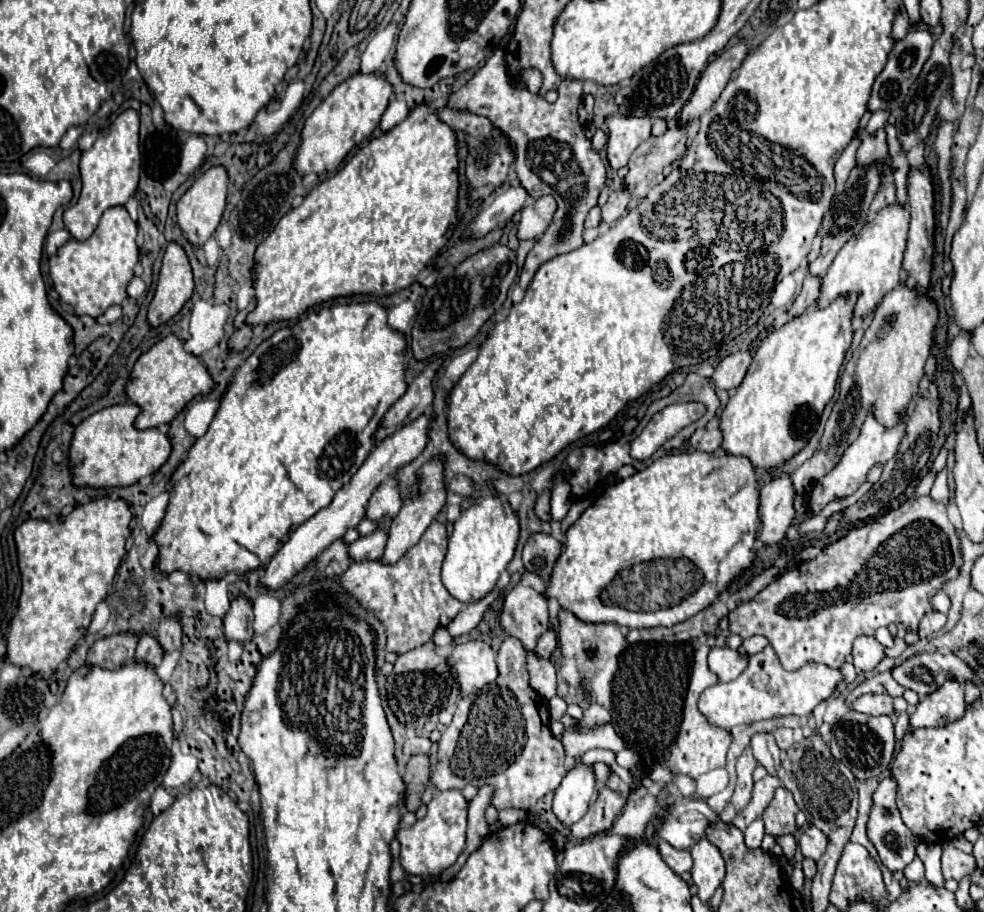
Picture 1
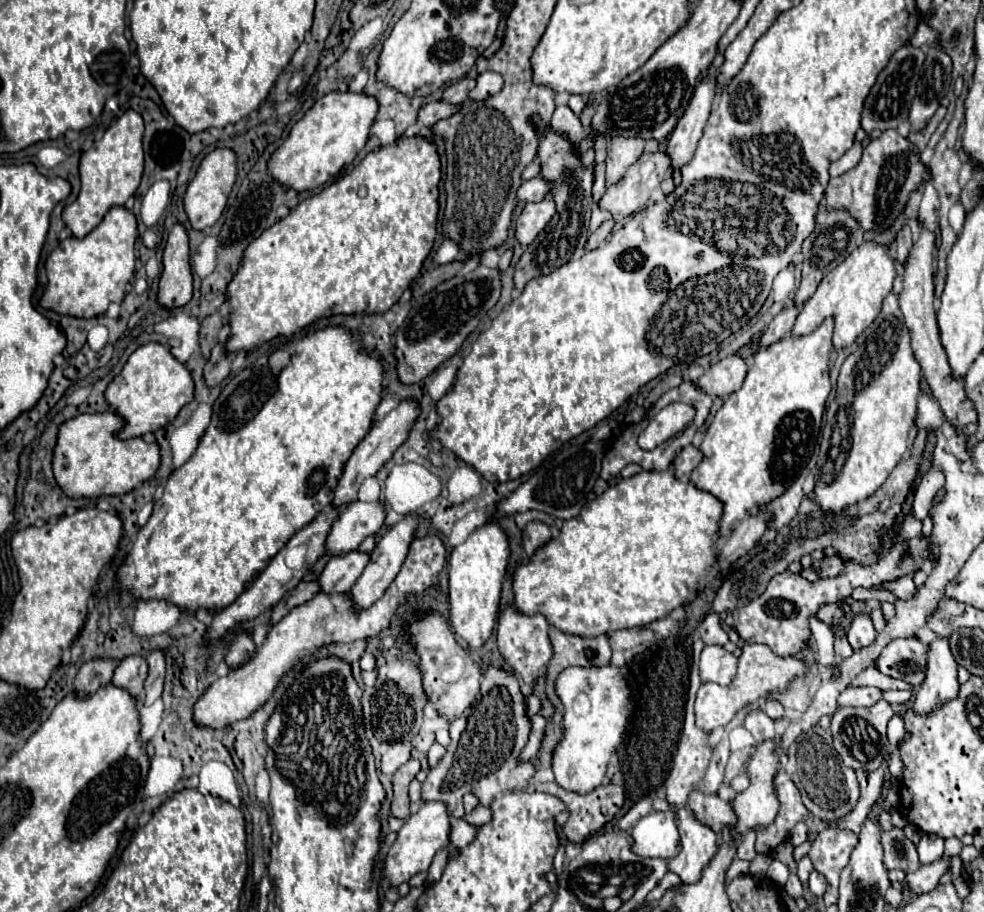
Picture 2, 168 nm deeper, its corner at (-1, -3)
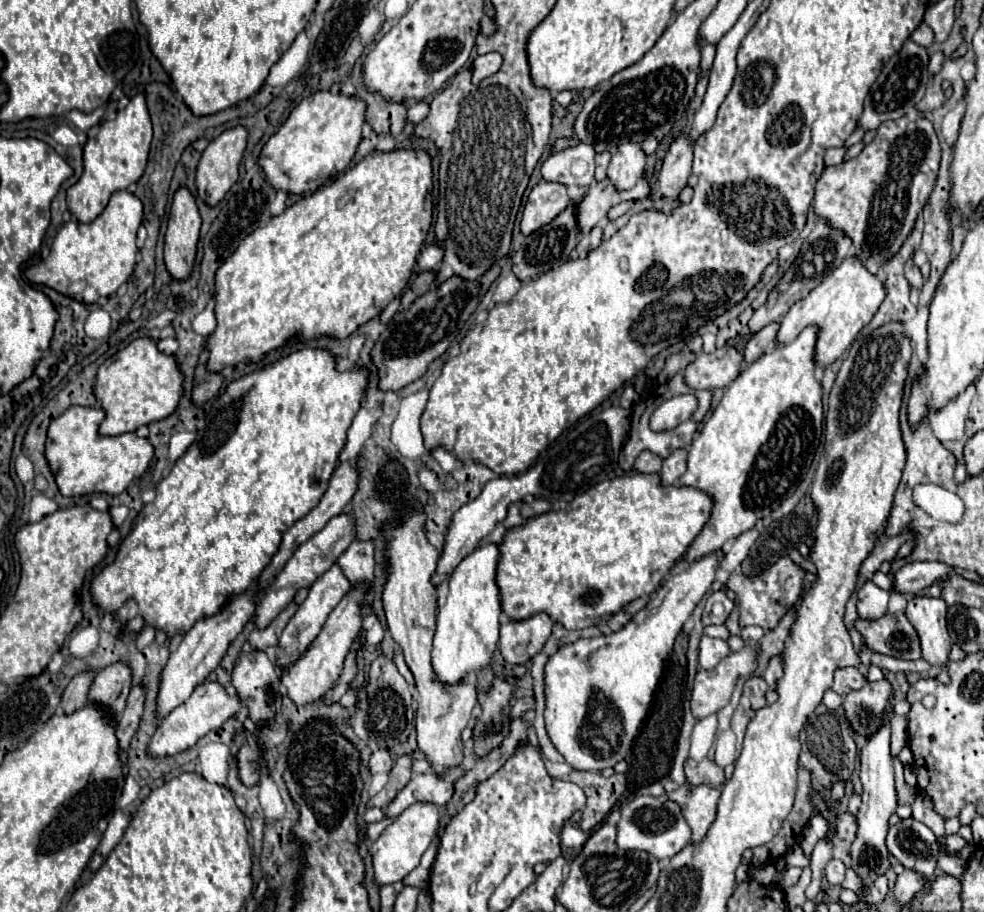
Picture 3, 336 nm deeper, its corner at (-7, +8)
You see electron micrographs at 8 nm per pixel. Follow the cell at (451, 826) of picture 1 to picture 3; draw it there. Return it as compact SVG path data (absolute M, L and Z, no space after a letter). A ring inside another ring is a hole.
M417 802L413 806L409 806L401 816L395 818L395 822L391 822L381 836L369 846L369 854L373 860L373 880L377 886L385 886L385 884L395 884L399 880L403 880L413 868L417 868L423 852L429 848L431 840L435 838L437 832L437 822L439 822L439 810L433 804L427 802Z

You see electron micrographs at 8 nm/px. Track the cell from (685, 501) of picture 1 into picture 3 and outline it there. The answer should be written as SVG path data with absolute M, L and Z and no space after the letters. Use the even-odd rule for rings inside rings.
M633 474L603 480L589 488L589 492L575 496L565 510L533 516L525 520L525 524L505 532L503 540L497 544L499 564L495 576L501 608L509 620L527 620L537 612L545 612L551 620L569 630L597 626L631 600L651 596L661 586L665 574L677 564L709 520L711 508L713 502L705 492L687 486L665 488L657 474Z

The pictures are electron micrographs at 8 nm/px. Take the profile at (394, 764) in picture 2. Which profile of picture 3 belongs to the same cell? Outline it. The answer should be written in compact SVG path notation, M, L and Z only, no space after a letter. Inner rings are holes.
M385 748L375 750L375 752L371 754L371 758L369 758L369 764L367 764L367 768L369 768L371 774L389 772L391 766L393 766L393 760L391 760L391 756L389 756L389 752L387 752Z

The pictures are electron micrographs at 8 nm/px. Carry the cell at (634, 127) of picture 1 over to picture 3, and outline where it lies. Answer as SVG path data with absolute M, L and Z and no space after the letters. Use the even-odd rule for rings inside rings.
M625 142L617 148L617 152L611 156L607 178L617 190L629 190L637 184L637 180L643 176L647 156L641 150L639 144Z

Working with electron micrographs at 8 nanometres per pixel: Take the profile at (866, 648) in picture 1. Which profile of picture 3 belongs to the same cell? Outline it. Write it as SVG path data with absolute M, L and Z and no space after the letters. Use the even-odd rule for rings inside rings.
M867 580L857 590L857 612L861 618L873 620L883 616L887 612L887 602L889 602L889 592L881 590L871 580Z

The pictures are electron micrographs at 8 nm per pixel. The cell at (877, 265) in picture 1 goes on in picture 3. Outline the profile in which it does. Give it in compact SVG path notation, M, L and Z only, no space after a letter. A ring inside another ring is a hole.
M847 258L835 272L831 272L807 298L793 304L793 308L781 318L777 342L789 344L797 338L797 334L807 328L817 328L817 348L815 348L815 364L819 368L833 364L855 340L855 336L865 328L875 316L879 304L885 298L885 286L879 276L867 272L867 268L855 258Z

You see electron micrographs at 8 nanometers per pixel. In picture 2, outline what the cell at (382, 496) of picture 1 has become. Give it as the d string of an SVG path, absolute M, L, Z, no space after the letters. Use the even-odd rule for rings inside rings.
M379 501L349 503L343 509L341 519L333 523L333 529L327 537L329 553L343 555L355 551L367 535L375 535L381 529L385 515L387 513L383 511L383 503Z

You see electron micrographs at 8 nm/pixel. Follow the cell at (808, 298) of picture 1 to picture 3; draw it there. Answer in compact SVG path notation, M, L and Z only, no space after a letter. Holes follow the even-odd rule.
M775 322L775 324L767 324L763 330L753 334L753 338L747 342L747 346L743 350L745 364L751 364L753 360L757 360L759 356L763 356L767 350L771 350L775 346L777 330L779 330L779 324Z

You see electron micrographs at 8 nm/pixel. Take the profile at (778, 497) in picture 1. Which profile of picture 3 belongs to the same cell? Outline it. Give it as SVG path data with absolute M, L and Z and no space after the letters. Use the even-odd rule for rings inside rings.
M717 554L705 556L691 564L689 568L677 570L659 590L653 592L645 608L641 608L629 624L621 630L581 638L571 644L563 644L545 664L545 724L547 734L561 756L575 770L603 770L613 768L623 760L631 748L633 738L639 732L639 726L651 706L653 690L663 672L663 662L673 650L675 638L681 632L683 622L693 614L697 602L711 588L717 572ZM593 696L605 698L613 708L619 710L621 728L613 732L613 738L601 742L599 748L585 746L579 738L579 732L589 714L589 700Z

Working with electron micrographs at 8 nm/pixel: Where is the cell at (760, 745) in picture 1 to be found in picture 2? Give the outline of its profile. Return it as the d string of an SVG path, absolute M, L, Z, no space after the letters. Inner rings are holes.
M755 709L747 715L745 727L755 737L757 743L763 743L763 739L777 739L775 723L761 709Z

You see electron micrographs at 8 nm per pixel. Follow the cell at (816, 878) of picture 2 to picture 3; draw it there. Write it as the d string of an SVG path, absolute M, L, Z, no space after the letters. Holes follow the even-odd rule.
M831 860L825 868L825 878L831 882L831 884L841 884L843 878L845 878L845 864L841 860Z

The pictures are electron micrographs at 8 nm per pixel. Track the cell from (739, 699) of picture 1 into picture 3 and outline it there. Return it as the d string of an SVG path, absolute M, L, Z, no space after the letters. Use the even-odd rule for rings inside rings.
M749 626L749 628L741 628L741 638L747 640L747 638L753 638L755 646L751 648L743 648L741 652L731 652L725 660L721 660L721 664L717 664L713 670L699 670L697 676L695 676L695 682L693 682L693 694L691 694L691 712L695 718L705 718L709 714L715 714L717 710L721 710L723 706L727 706L729 698L731 698L731 692L737 684L737 678L739 676L751 676L755 666L757 666L757 642L759 638L763 636L765 632L757 626Z

